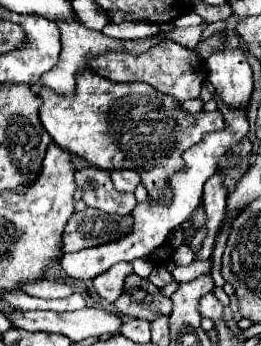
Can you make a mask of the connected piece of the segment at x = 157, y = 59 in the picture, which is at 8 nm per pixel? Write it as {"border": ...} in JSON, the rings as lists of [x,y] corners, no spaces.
{"border":[[[163,41],[151,53],[143,55],[127,55],[127,53],[105,53],[97,59],[89,61],[89,69],[99,73],[105,79],[117,81],[117,83],[133,83],[133,81],[143,81],[153,85],[161,93],[171,93],[175,99],[185,101],[193,99],[199,95],[203,81],[207,79],[207,67],[205,61],[193,53],[191,49],[175,43],[175,41]]]}

